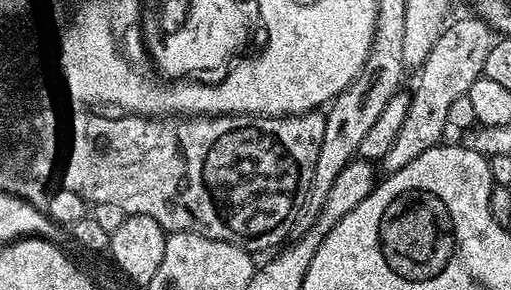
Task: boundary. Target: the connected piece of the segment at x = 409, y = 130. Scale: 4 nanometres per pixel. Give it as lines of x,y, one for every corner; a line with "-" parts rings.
455,22
446,25
439,40
435,40
435,48
431,48
427,60
420,68
419,77
421,79
417,82
415,92
412,91
409,112
403,126
394,143
391,144
390,150
384,156
383,165
386,166
386,171
401,170
407,164
411,164
411,160
423,156
423,152
438,145
444,139
441,137
444,136
445,130
447,131
449,126
447,112
450,111
451,104
455,100
459,100
459,96
468,94
471,84
475,84
475,80
484,75
487,54
483,54
483,50
479,50
479,46
475,50
471,46
467,46
467,44
477,42
479,34
467,34
467,38
465,38
465,28
469,32
473,32
471,28
479,28
479,26
471,26
471,24
460,26

